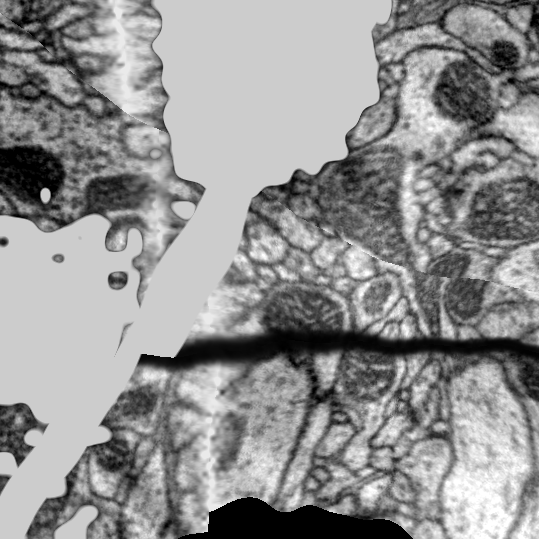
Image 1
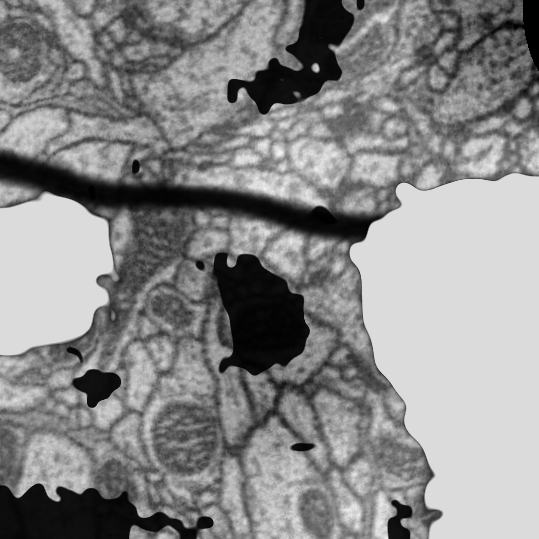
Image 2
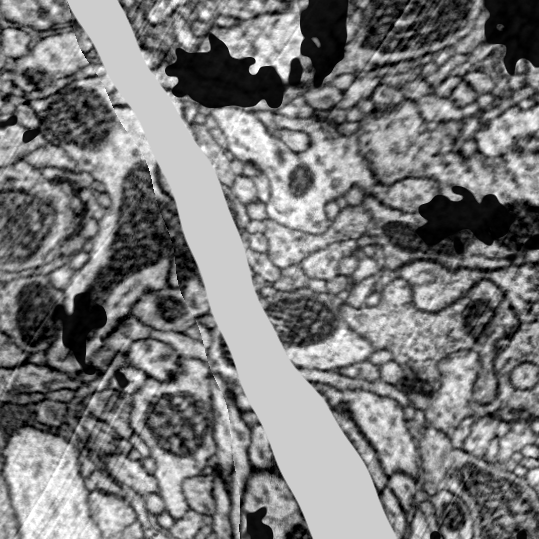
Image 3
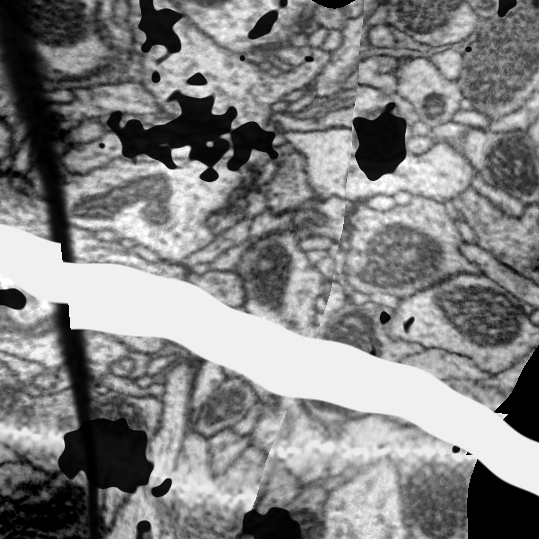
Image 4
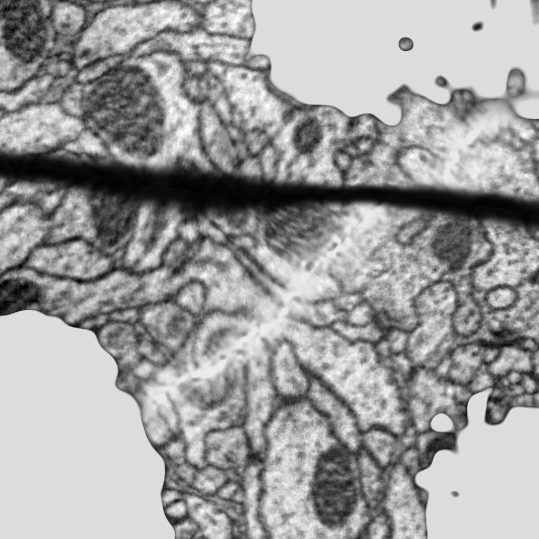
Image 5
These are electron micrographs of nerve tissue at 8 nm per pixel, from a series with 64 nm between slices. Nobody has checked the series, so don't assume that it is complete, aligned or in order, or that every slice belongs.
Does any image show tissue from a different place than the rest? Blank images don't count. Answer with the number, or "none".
none

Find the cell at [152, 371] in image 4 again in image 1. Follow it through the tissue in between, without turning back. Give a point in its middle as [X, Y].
[324, 258]

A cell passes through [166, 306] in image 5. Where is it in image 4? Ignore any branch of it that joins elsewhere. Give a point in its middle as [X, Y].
[283, 490]

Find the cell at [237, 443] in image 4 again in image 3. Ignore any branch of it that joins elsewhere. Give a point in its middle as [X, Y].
[155, 358]

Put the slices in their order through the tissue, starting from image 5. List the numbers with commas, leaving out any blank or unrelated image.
5, 3, 1, 2, 4

